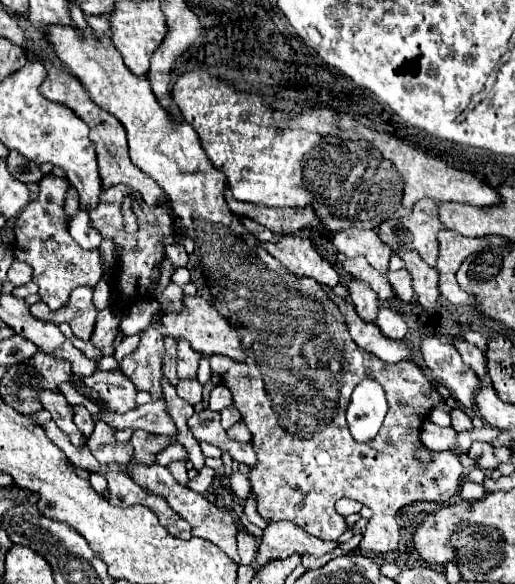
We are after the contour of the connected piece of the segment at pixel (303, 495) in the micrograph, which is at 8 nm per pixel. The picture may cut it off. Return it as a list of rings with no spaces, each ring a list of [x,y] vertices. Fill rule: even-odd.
[[[50,24],[50,26],[46,28],[44,38],[46,38],[46,42],[54,48],[56,56],[58,56],[58,58],[70,68],[70,72],[82,82],[82,86],[88,90],[88,94],[92,96],[92,100],[94,100],[100,108],[104,108],[106,112],[114,114],[114,116],[124,124],[124,128],[126,128],[126,132],[128,132],[128,148],[130,148],[130,158],[132,158],[132,162],[134,162],[146,176],[150,176],[150,178],[152,178],[152,180],[166,192],[166,196],[168,196],[168,200],[170,200],[170,204],[172,204],[172,212],[174,212],[174,216],[180,220],[180,224],[182,224],[184,230],[186,230],[186,236],[188,236],[188,238],[194,242],[194,246],[196,246],[196,254],[198,254],[198,258],[200,258],[200,268],[202,268],[202,272],[204,272],[204,276],[206,276],[206,280],[208,280],[214,308],[220,312],[220,316],[228,318],[230,324],[232,324],[232,328],[240,334],[242,348],[244,348],[244,352],[246,352],[246,360],[244,360],[244,362],[236,362],[236,360],[232,360],[232,358],[228,358],[228,356],[212,354],[212,356],[210,356],[210,366],[212,366],[212,372],[216,372],[216,374],[222,376],[224,386],[232,392],[236,410],[242,414],[242,422],[244,422],[244,424],[248,426],[248,430],[252,432],[252,446],[254,446],[254,452],[256,452],[258,462],[256,462],[256,466],[250,466],[250,482],[252,482],[252,492],[254,492],[254,496],[256,496],[256,508],[258,508],[258,514],[260,514],[262,518],[266,518],[266,520],[272,520],[272,522],[274,522],[274,520],[290,520],[290,522],[296,522],[296,524],[298,524],[300,528],[304,528],[308,534],[312,534],[312,536],[316,536],[316,538],[322,538],[322,540],[338,540],[338,538],[344,534],[344,530],[346,530],[346,522],[344,522],[344,518],[334,510],[334,502],[336,502],[338,498],[342,498],[342,496],[348,496],[348,498],[354,498],[354,500],[362,502],[364,506],[372,508],[372,512],[374,512],[372,518],[368,520],[366,532],[364,532],[362,542],[360,542],[358,548],[360,548],[360,550],[372,550],[372,552],[390,552],[390,550],[394,550],[394,548],[398,546],[398,536],[400,536],[400,528],[398,528],[398,524],[396,524],[396,512],[398,512],[402,506],[412,504],[412,502],[418,502],[418,500],[426,500],[426,502],[448,502],[448,500],[452,500],[452,496],[454,496],[454,494],[458,492],[458,488],[460,488],[460,476],[462,476],[462,470],[464,470],[460,458],[458,458],[452,450],[430,452],[430,456],[432,456],[430,462],[422,462],[422,460],[418,460],[418,458],[414,456],[418,450],[424,448],[424,444],[420,442],[420,436],[418,436],[418,434],[420,434],[420,426],[422,426],[424,418],[432,412],[436,400],[442,400],[442,396],[440,396],[440,394],[436,392],[436,388],[432,386],[428,374],[424,374],[412,360],[402,360],[402,362],[398,362],[398,364],[386,364],[386,362],[380,360],[380,358],[378,358],[378,360],[372,360],[372,356],[370,356],[368,352],[362,352],[362,350],[356,346],[356,342],[354,342],[352,336],[348,334],[348,326],[346,326],[346,322],[344,322],[344,316],[340,314],[340,310],[338,310],[338,306],[332,302],[332,298],[324,292],[324,288],[322,288],[318,282],[314,282],[312,278],[300,278],[300,276],[288,272],[280,262],[276,262],[276,258],[272,258],[266,250],[262,250],[260,240],[256,240],[256,238],[244,228],[240,216],[236,216],[236,214],[228,208],[226,198],[224,198],[224,190],[228,188],[226,176],[224,176],[220,170],[216,170],[216,168],[208,162],[208,156],[204,154],[204,150],[202,150],[202,146],[200,146],[200,140],[198,140],[198,134],[194,132],[194,128],[188,126],[188,122],[184,122],[184,120],[176,122],[176,120],[168,114],[168,110],[164,110],[164,108],[160,106],[160,102],[158,102],[156,96],[152,94],[152,88],[150,88],[148,78],[146,78],[146,76],[134,76],[134,74],[124,66],[124,62],[122,62],[122,58],[120,58],[120,52],[116,50],[116,46],[114,46],[114,42],[112,42],[110,36],[106,36],[106,34],[98,36],[98,34],[94,34],[94,32],[82,32],[82,30],[76,28],[76,26]],[[364,378],[376,380],[378,384],[384,386],[386,398],[388,398],[388,414],[386,414],[383,425],[374,440],[370,440],[370,442],[366,442],[366,444],[360,444],[360,442],[356,442],[356,440],[348,434],[348,424],[346,424],[346,414],[344,414],[344,410],[346,410],[346,406],[348,406],[348,398],[350,398],[352,390],[354,390],[356,384],[360,384]]]

